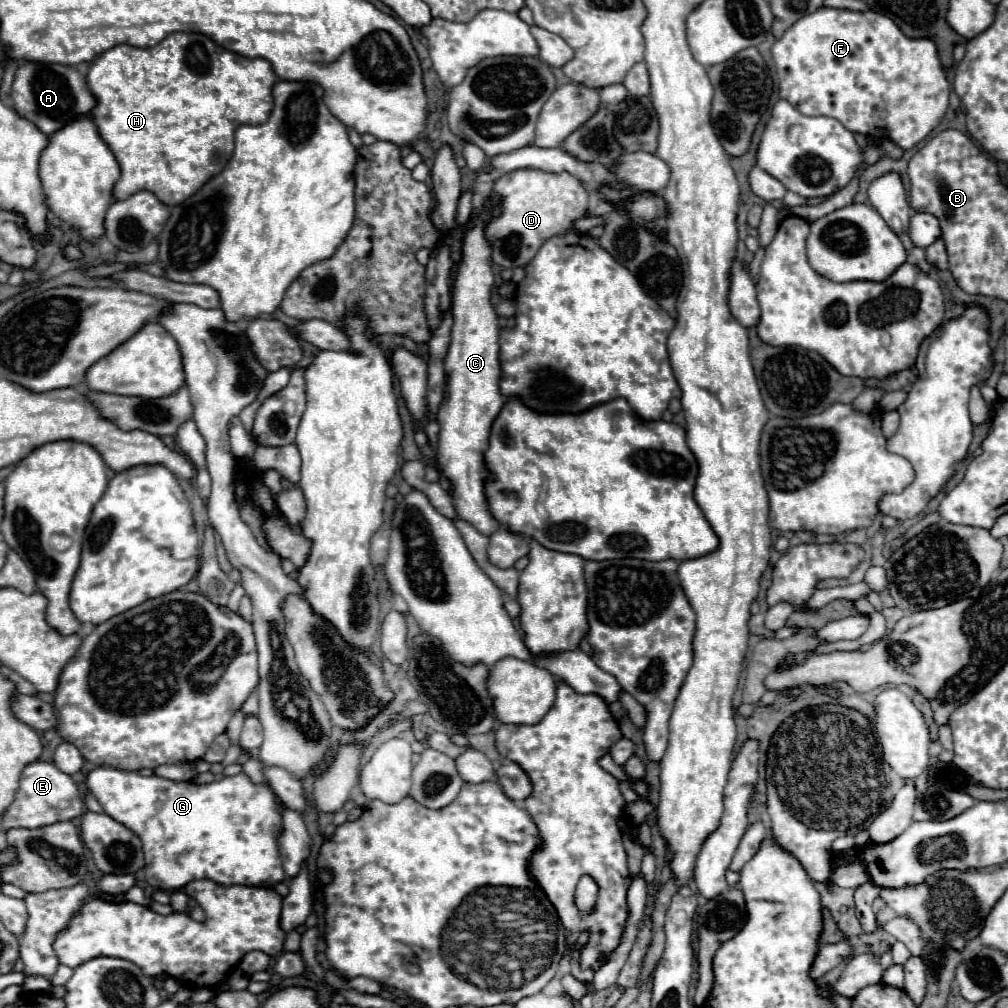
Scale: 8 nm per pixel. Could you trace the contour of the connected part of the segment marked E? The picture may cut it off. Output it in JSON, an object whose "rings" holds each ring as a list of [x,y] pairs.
{"rings":[[[35,761],[23,769],[19,791],[13,799],[13,803],[3,813],[1,829],[9,831],[13,827],[25,827],[25,829],[37,829],[45,827],[57,821],[69,821],[83,815],[83,797],[75,783],[75,779],[59,769],[55,769],[49,761]]]}

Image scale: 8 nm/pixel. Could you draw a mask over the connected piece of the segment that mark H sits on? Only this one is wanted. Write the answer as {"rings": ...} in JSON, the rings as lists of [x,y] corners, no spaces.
{"rings":[[[177,31],[177,33],[171,33],[167,35],[161,43],[157,43],[155,47],[133,47],[133,45],[127,45],[127,43],[121,43],[121,45],[115,45],[111,47],[109,51],[101,53],[93,63],[91,63],[91,69],[87,73],[87,85],[89,89],[95,93],[97,97],[97,107],[91,111],[91,117],[99,129],[99,135],[103,137],[103,141],[109,145],[109,149],[113,151],[113,155],[117,157],[119,161],[119,167],[121,167],[121,177],[119,181],[115,183],[115,199],[127,199],[129,195],[137,193],[137,191],[143,191],[143,189],[149,189],[153,191],[163,203],[167,205],[181,205],[187,197],[191,197],[193,193],[197,193],[215,173],[221,173],[223,167],[227,165],[227,161],[231,159],[231,153],[233,153],[233,133],[239,125],[257,125],[257,123],[263,123],[267,121],[271,109],[273,109],[273,97],[271,97],[271,89],[277,81],[277,75],[271,67],[271,63],[267,59],[249,59],[249,57],[243,57],[243,55],[237,55],[237,53],[231,53],[223,47],[219,47],[211,37],[203,35],[203,33],[183,33],[183,31]]]}

